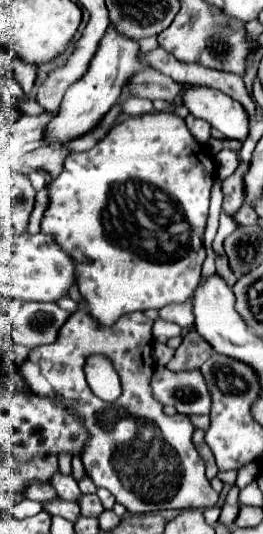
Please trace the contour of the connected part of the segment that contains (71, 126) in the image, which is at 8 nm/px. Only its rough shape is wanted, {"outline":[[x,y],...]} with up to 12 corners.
{"outline":[[112,27],[86,75],[66,91],[42,141],[92,131],[122,85],[146,67]]}

